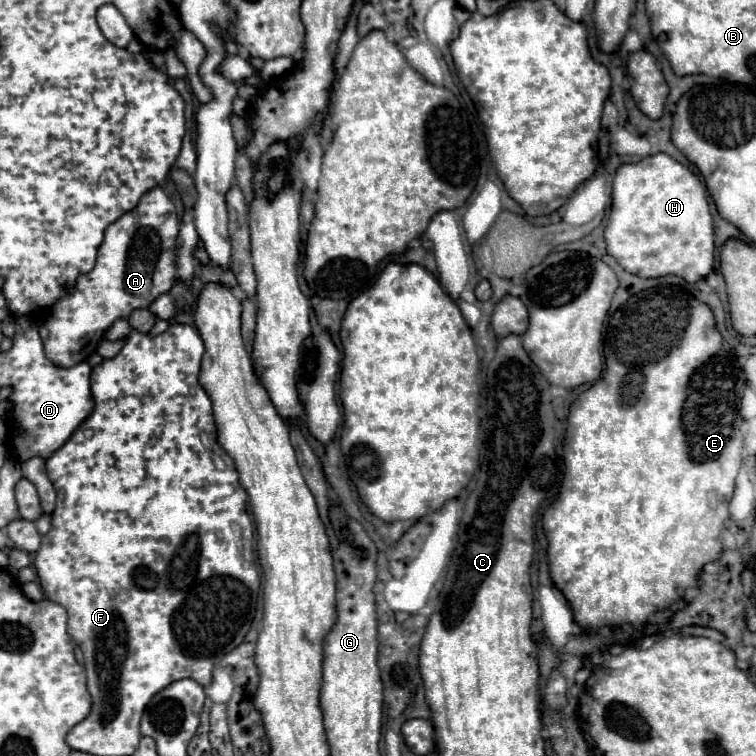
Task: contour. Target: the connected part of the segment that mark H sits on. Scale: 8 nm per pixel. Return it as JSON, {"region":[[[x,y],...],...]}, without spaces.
{"region":[[[655,153],[651,157],[641,159],[639,163],[623,163],[617,167],[615,171],[615,179],[613,179],[613,205],[611,205],[611,215],[609,215],[609,223],[605,227],[605,241],[607,241],[607,253],[611,257],[617,259],[617,263],[639,277],[659,277],[659,275],[679,275],[689,283],[695,283],[697,279],[703,279],[709,275],[709,271],[713,269],[713,219],[709,213],[709,203],[707,203],[707,187],[701,181],[699,175],[693,173],[693,169],[689,169],[687,165],[681,165],[679,161],[675,161],[673,157],[669,157],[667,153]]]}

